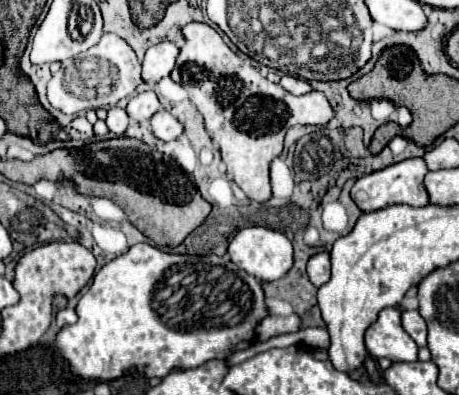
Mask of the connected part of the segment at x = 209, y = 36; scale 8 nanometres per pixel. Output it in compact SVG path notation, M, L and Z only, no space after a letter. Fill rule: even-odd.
M189 22L181 32L185 46L177 56L175 72L171 74L173 80L187 90L191 102L203 114L207 130L211 130L213 140L219 142L223 162L233 182L237 182L249 200L267 202L271 198L269 166L271 160L283 152L285 132L297 124L327 124L333 118L327 96L315 90L305 96L289 94L235 54L219 32L207 24Z

